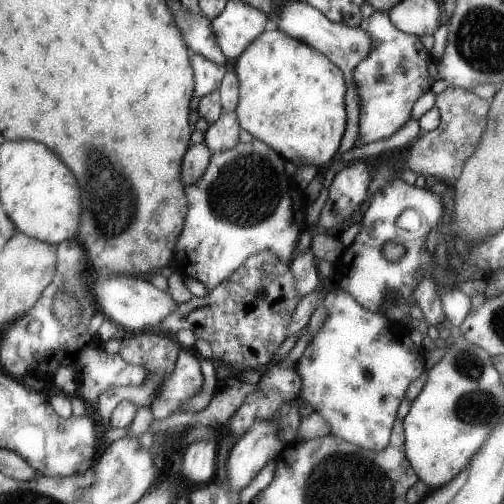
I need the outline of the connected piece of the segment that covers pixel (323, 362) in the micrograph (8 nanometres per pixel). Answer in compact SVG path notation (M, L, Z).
M333 288L326 292L322 303L327 309L326 320L315 333L312 342L306 346L295 368L302 382L296 403L310 404L313 410L328 422L330 435L368 450L383 450L389 447L396 410L404 400L408 386L416 378L420 378L420 374L425 370L427 345L414 344L411 340L412 330L408 326L402 322L390 321L382 309L371 312L364 308L346 290Z

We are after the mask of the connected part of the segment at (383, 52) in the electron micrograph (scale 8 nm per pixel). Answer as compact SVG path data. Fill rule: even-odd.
M380 10L362 20L359 27L372 38L372 50L354 68L361 111L356 146L385 140L395 134L402 124L410 120L414 102L424 92L430 91L432 86L428 73L431 54L420 41L420 37L402 32L393 24L389 13Z

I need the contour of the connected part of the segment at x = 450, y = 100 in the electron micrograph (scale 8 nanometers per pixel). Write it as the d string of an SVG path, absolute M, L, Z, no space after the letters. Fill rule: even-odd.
M448 87L436 95L435 106L441 113L440 126L418 137L407 155L407 168L424 177L436 176L446 184L455 182L470 156L477 151L489 124L491 100L485 100L462 88Z

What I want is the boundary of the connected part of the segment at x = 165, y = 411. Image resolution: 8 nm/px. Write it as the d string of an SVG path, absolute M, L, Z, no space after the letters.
M182 349L177 357L177 365L170 376L162 382L162 388L155 394L150 408L158 420L180 413L180 404L192 398L204 383L200 358L194 349Z

